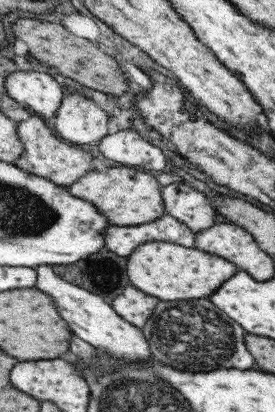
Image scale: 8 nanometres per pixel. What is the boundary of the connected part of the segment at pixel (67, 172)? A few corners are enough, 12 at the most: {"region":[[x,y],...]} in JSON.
{"region":[[44,117],[19,122],[17,166],[68,187],[93,169],[90,152],[58,141]]}

